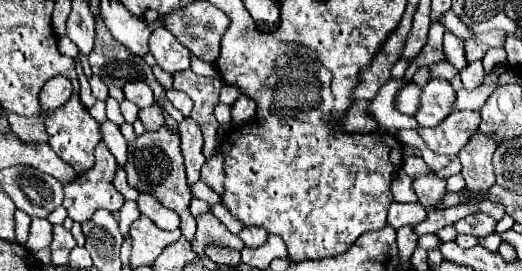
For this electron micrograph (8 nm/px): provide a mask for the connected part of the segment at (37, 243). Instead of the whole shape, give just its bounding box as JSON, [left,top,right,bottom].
[26,219,52,253]

